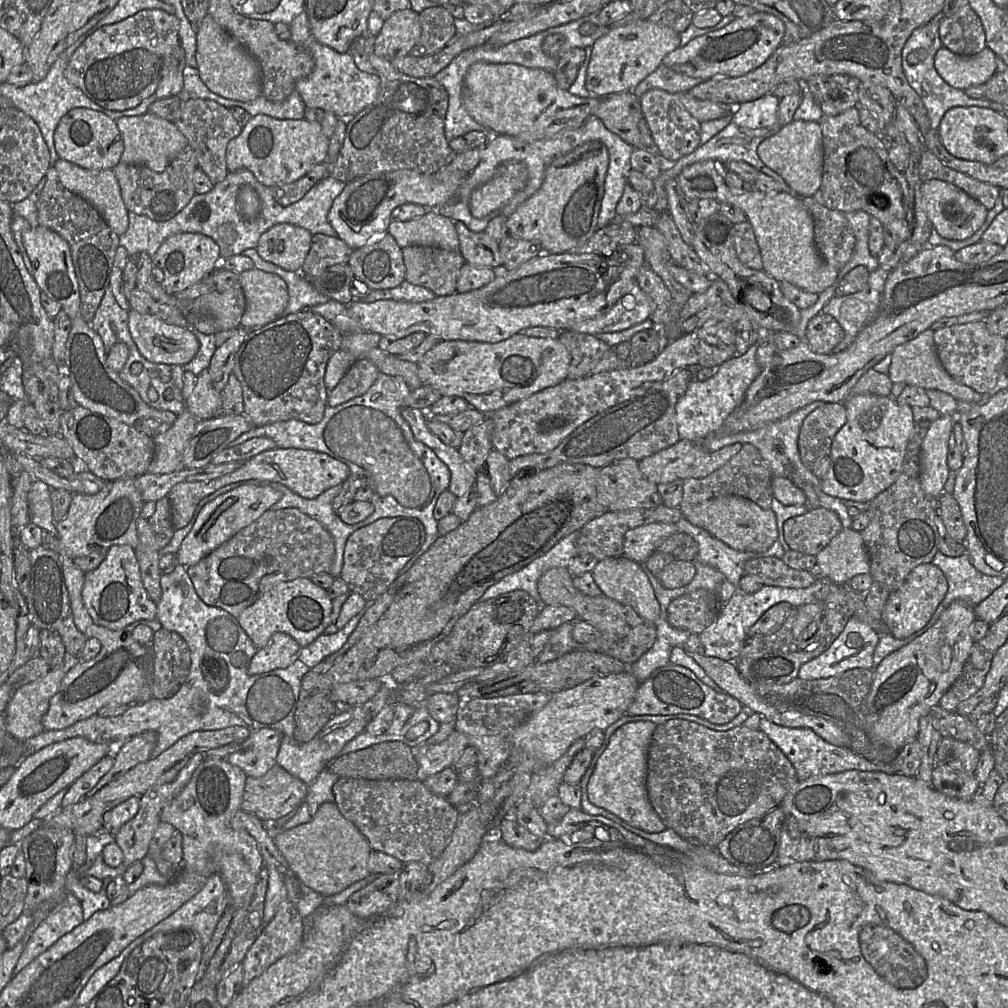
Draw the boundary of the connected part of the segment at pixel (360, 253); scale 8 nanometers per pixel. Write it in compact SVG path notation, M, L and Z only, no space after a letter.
M388 232L353 250L347 264L371 290L395 288L405 280L402 248Z

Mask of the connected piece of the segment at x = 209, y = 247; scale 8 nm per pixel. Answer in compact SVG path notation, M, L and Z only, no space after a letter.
M179 233L167 238L151 258L153 279L174 295L212 273L220 262L220 249L212 238L201 233Z

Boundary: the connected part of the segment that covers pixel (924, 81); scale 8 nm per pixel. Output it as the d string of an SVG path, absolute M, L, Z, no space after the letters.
M943 13L935 15L928 23L916 28L902 50L902 67L903 72L908 80L909 85L916 91L922 99L929 119L931 127L938 129L943 115L952 107L961 106L978 106L990 108L1004 114L1005 108L1000 103L991 101L987 98L971 98L966 95L964 90L950 86L938 74L935 69L934 58L936 52L943 47L939 35L939 24Z

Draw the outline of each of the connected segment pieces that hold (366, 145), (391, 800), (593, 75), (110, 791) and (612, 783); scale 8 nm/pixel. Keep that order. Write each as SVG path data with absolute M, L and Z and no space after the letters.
M366 36L353 41L350 53L355 65L363 72L377 75L381 80L379 95L373 104L347 120L345 138L340 153L332 164L329 174L344 183L356 178L401 169L433 174L444 167L453 151L445 135L445 118L449 97L446 89L434 77L416 78L398 71L392 61L365 50Z
M338 777L333 785L333 795L340 813L360 830L373 851L393 856L404 865L410 862L430 865L436 860L444 851L458 816L457 809L450 805L444 796L433 794L418 780L365 780Z
M634 19L610 27L592 46L585 86L591 95L603 98L610 94L633 91L655 71L663 58L680 47L680 34L649 19Z
M242 726L192 732L180 738L159 756L136 765L118 779L111 781L92 797L84 798L74 805L60 809L50 818L44 820L42 826L67 828L72 830L74 834L78 833L85 835L86 837L95 834L103 828L103 816L107 811L126 801L130 797L141 797L157 784L172 781L187 764L198 761L198 755L202 751L218 748L231 743L242 742L251 734L251 730Z
M635 721L619 727L598 758L587 784L587 796L593 805L609 811L633 827L651 833L666 829L648 798L646 788L648 748L656 726L650 721Z

